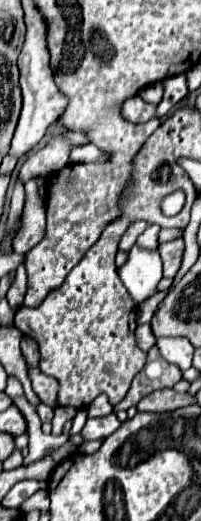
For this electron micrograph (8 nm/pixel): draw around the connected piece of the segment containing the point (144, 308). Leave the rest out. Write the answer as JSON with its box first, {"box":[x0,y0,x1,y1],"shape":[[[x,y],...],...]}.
{"box":[136,290,169,325],"shape":[[[169,290],[158,292],[138,306],[136,317],[137,325],[151,321],[154,312],[158,309],[158,304],[167,296],[168,292]]]}

